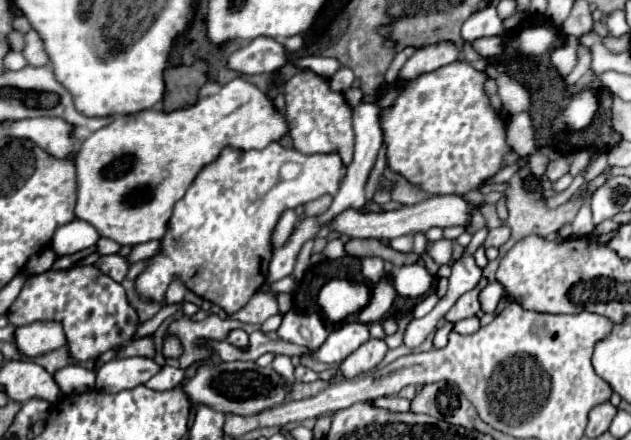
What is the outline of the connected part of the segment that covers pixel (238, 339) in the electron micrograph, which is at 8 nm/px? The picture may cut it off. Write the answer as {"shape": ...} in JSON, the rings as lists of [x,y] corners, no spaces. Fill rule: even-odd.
{"shape":[[[230,330],[230,332],[228,332],[228,336],[226,336],[226,340],[228,340],[230,344],[234,344],[234,346],[242,348],[242,346],[246,346],[246,344],[248,344],[248,334],[246,334],[244,330]]]}

